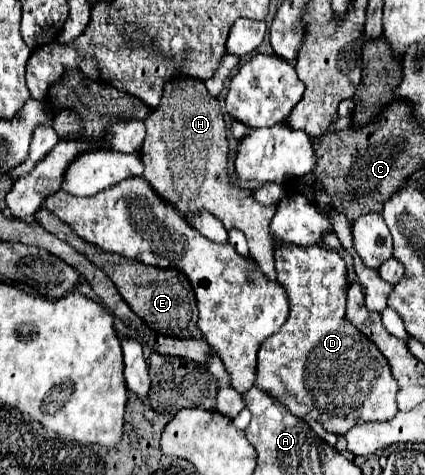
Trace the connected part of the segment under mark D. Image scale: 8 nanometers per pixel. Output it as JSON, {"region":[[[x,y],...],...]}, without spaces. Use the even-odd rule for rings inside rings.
{"region":[[[281,245],[275,249],[275,269],[289,299],[289,317],[281,331],[265,339],[259,349],[257,387],[283,403],[293,415],[313,417],[337,435],[359,423],[393,419],[399,387],[381,351],[345,317],[349,281],[339,253],[317,245]],[[361,365],[377,365],[367,381]],[[349,383],[355,385],[349,387]]]}

